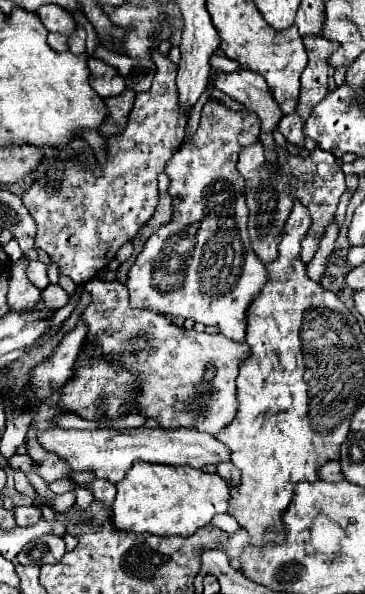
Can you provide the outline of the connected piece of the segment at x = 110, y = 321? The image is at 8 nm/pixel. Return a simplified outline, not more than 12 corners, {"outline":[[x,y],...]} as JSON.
{"outline":[[85,283],[87,343],[141,383],[133,413],[219,433],[249,345]]}

